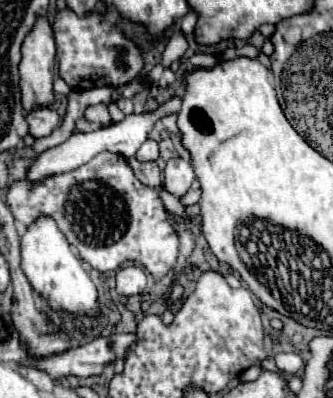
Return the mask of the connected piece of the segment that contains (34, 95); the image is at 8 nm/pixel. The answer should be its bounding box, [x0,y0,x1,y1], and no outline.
[19,17,55,111]

